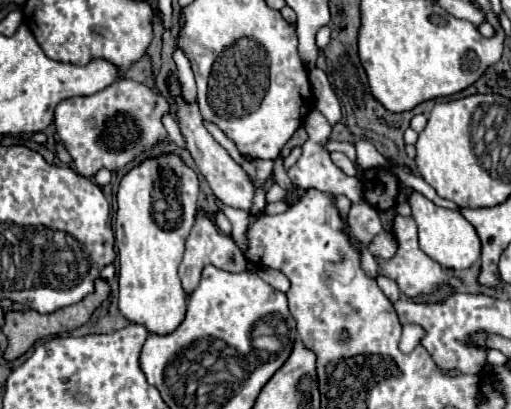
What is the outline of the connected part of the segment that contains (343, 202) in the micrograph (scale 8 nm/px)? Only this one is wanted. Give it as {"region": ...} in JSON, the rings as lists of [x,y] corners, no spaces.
{"region":[[[331,196],[331,198],[333,198],[333,204],[337,206],[337,210],[339,210],[339,214],[341,214],[341,220],[347,222],[347,212],[349,212],[349,208],[353,206],[353,202],[351,202],[347,196]]]}

